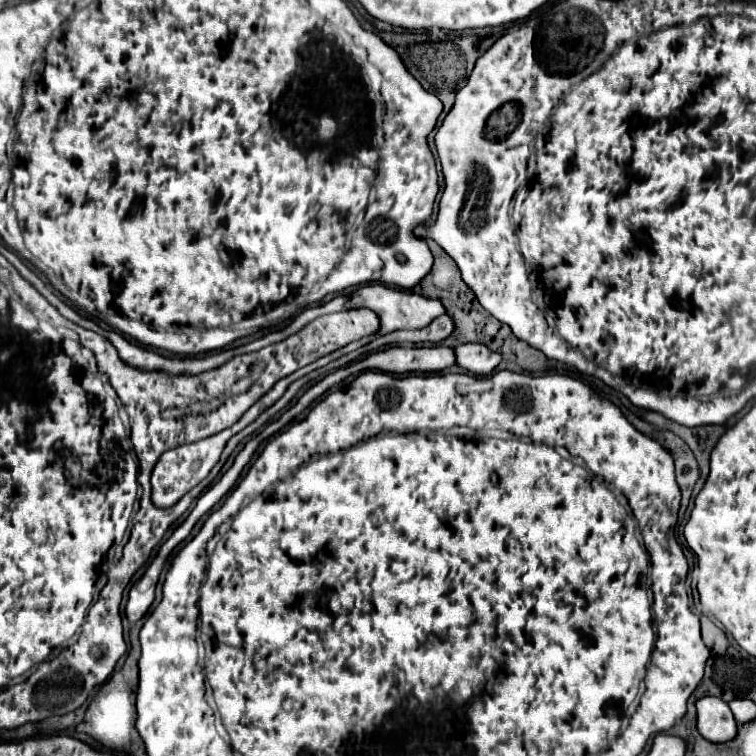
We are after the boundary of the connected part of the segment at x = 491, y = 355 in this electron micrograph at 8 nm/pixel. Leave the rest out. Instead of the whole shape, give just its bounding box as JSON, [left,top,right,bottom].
[455,344,501,376]

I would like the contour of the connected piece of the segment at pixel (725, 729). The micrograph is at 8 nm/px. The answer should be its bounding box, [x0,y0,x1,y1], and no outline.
[697,696,737,744]

